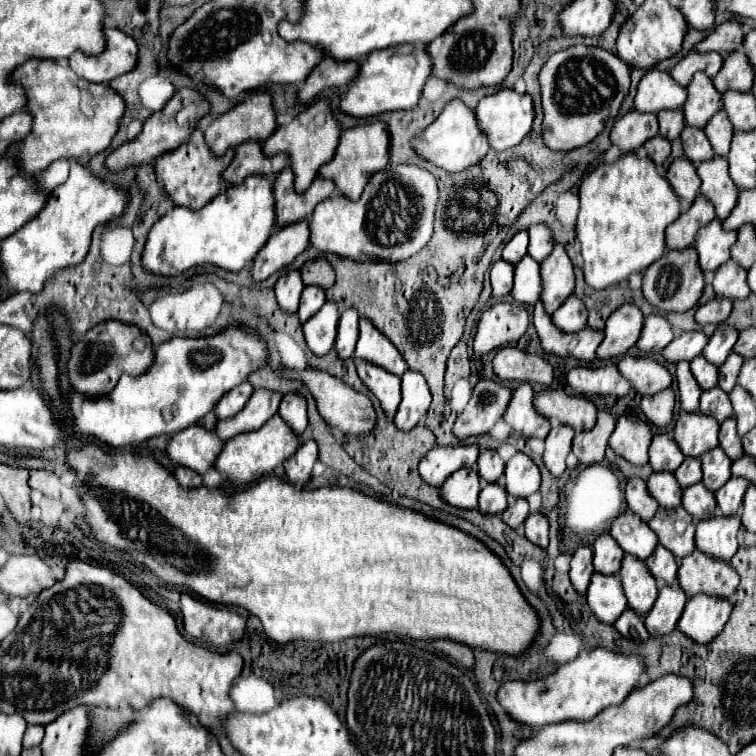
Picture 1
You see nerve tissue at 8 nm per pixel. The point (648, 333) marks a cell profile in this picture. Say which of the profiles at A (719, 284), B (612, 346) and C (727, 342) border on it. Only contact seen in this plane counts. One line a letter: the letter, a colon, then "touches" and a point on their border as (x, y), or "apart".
A: apart
B: touches (640, 331)
C: apart

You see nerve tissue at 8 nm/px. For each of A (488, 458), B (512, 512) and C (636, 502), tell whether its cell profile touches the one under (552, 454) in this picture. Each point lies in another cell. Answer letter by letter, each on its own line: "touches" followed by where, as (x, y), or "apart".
A: apart
B: apart
C: apart

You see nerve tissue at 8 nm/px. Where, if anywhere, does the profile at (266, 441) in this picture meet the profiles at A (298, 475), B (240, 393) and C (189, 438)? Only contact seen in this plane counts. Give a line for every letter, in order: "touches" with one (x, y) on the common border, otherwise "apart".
A: touches (292, 455)
B: apart
C: touches (216, 455)

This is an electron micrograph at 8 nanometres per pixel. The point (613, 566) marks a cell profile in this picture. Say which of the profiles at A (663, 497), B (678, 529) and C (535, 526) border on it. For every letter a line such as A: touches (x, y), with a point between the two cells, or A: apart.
A: apart
B: apart
C: apart

